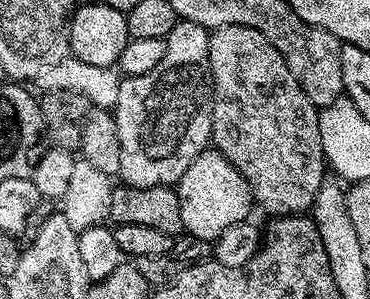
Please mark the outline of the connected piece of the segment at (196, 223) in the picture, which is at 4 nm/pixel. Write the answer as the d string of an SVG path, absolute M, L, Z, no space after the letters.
M207 148L195 160L191 160L191 168L183 172L183 176L175 183L179 196L179 208L183 208L184 233L191 238L216 240L220 234L227 232L231 224L239 224L250 217L255 210L253 193L247 180L215 148Z

